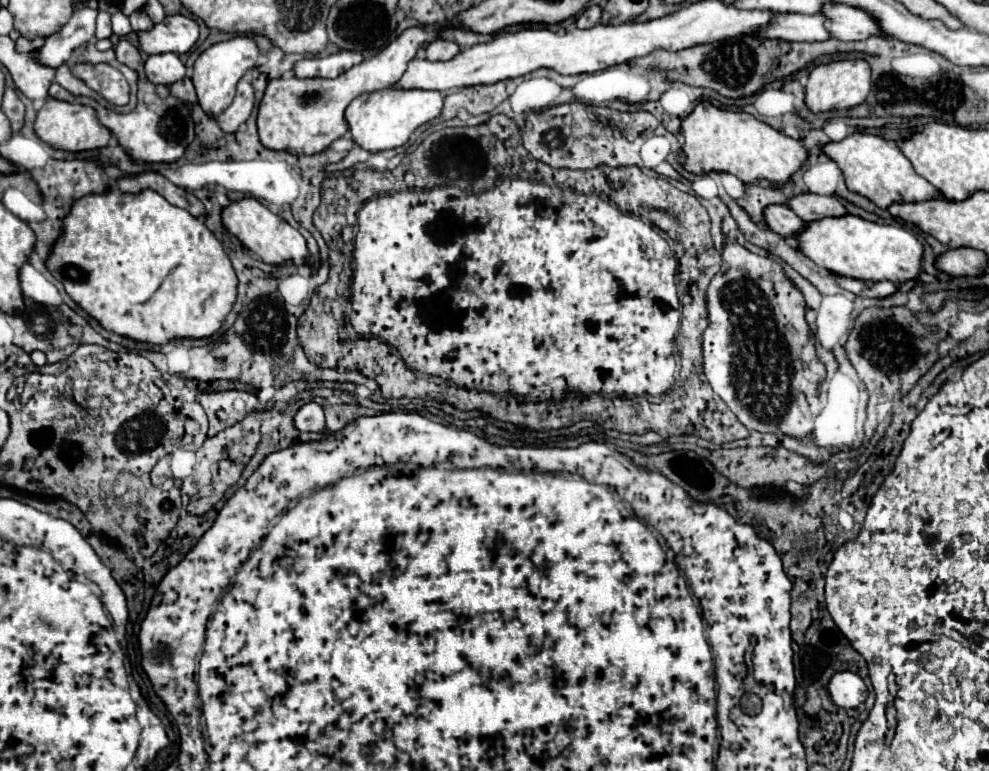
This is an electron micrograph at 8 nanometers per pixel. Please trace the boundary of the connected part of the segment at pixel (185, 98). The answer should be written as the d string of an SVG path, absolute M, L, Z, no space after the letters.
M183 78L183 80L175 82L175 84L171 84L169 90L171 90L171 94L173 94L177 100L181 100L181 102L185 102L185 104L195 104L195 102L197 102L197 94L195 94L193 82L191 82L189 78Z

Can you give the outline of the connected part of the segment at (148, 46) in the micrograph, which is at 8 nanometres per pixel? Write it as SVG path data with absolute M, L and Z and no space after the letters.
M169 16L167 22L155 24L151 30L139 34L139 46L145 54L163 54L175 52L185 54L199 38L199 28L195 20L185 16Z

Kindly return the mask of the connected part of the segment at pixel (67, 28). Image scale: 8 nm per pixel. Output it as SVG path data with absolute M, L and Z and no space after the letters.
M75 10L71 20L57 34L49 36L45 44L35 52L35 60L49 68L57 68L67 62L67 58L79 44L95 40L95 18L97 10Z

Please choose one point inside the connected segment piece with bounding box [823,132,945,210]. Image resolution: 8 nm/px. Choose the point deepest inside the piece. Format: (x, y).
(874, 168)

